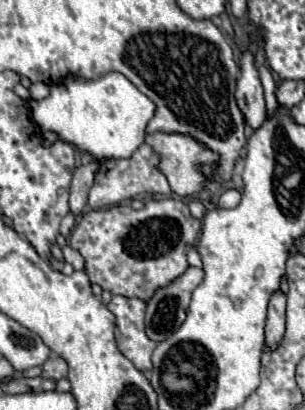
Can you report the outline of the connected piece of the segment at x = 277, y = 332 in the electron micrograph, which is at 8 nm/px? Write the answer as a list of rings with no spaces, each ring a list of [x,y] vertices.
[[[277,291],[269,301],[269,315],[265,327],[265,347],[273,351],[277,343],[281,343],[285,335],[285,295]]]

